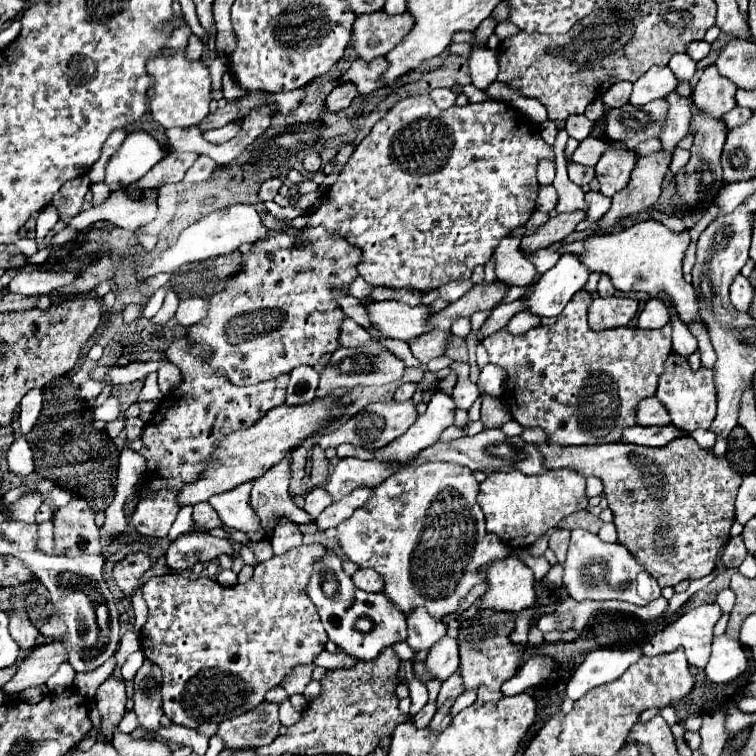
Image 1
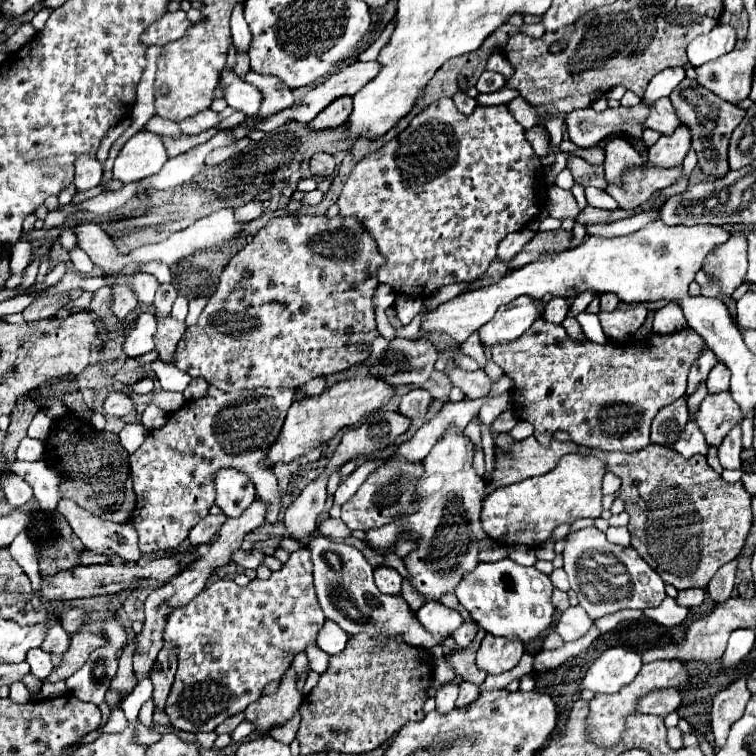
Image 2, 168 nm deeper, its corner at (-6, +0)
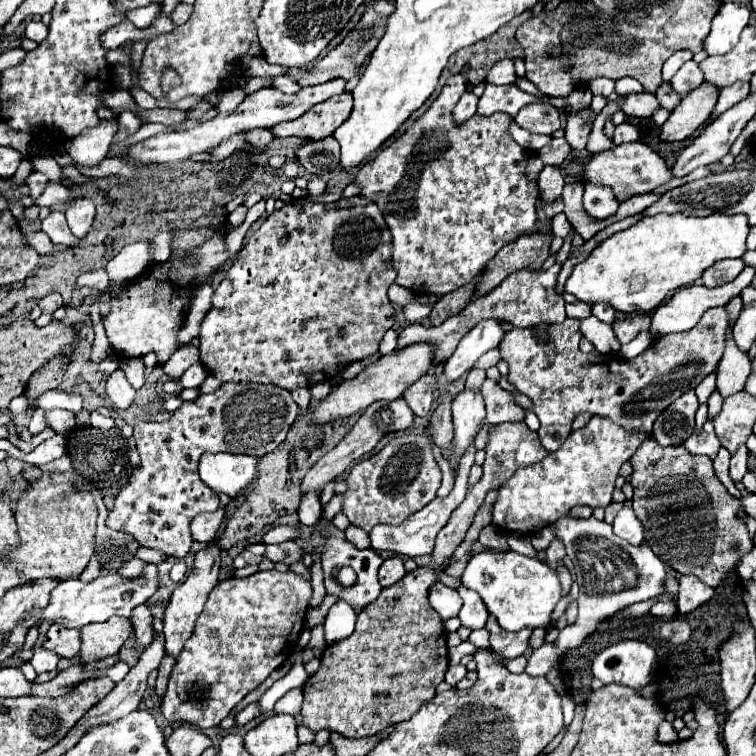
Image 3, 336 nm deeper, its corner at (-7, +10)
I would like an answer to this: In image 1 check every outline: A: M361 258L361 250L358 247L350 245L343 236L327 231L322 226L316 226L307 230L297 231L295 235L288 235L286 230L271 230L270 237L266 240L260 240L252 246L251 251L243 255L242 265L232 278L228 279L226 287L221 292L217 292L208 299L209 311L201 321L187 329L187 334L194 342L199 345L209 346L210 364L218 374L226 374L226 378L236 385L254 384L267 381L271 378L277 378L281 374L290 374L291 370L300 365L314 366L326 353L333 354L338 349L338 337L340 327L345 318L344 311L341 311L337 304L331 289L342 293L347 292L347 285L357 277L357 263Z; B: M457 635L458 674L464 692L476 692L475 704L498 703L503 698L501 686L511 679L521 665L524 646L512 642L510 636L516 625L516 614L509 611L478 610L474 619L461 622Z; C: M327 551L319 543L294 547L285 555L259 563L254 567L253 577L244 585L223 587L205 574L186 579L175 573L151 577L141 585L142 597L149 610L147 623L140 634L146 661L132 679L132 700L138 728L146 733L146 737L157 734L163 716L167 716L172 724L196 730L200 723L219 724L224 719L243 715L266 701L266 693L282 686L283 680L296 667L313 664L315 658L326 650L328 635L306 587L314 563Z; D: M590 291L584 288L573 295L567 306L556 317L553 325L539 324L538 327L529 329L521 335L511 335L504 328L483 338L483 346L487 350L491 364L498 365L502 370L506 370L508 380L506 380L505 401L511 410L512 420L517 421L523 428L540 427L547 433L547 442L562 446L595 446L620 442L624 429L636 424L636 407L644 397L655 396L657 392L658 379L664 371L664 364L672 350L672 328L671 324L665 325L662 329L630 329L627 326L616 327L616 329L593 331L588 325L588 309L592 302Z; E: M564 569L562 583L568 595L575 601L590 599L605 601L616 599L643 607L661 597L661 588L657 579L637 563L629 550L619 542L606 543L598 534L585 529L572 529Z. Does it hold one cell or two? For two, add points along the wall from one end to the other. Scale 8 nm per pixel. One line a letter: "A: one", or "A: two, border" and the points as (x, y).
A: one
B: one
C: two, border (146, 660), (153, 662), (161, 672), (159, 692), (164, 715)
D: one
E: one

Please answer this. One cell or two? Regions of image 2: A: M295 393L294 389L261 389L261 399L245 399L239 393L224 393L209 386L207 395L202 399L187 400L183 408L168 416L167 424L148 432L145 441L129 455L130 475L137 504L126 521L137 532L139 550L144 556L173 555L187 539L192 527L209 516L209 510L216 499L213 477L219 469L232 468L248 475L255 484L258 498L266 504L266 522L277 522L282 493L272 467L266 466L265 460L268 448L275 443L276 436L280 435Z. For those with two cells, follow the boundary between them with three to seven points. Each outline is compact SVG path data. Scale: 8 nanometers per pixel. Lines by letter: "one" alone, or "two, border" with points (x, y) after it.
A: one

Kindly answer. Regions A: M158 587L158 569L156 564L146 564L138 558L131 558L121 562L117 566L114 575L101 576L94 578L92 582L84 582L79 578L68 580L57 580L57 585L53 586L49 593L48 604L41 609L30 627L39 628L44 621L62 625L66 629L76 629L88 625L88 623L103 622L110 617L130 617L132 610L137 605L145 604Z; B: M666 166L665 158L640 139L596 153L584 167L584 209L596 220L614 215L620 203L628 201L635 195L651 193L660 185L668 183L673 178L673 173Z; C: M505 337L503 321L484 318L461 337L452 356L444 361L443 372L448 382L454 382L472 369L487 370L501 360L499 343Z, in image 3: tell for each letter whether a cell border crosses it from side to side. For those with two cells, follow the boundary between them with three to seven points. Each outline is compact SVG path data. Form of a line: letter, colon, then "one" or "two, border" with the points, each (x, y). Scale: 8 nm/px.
A: two, border (147, 564), (141, 576), (128, 578), (126, 576), (114, 575)
B: two, border (585, 182), (606, 184), (619, 203)
C: two, border (498, 348), (487, 350), (475, 361), (472, 365), (473, 368)

